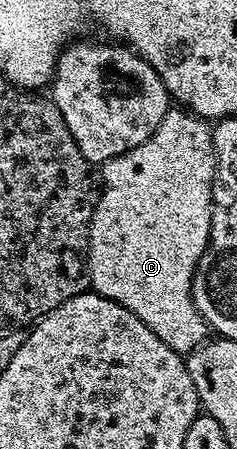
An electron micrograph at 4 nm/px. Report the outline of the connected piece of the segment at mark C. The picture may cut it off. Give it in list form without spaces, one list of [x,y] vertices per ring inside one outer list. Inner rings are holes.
[[[168,107],[165,118],[161,118],[161,126],[157,126],[157,130],[148,140],[141,142],[141,146],[133,146],[133,150],[113,158],[108,164],[102,165],[99,201],[91,219],[91,237],[87,239],[87,275],[90,287],[100,296],[109,298],[125,306],[125,310],[137,314],[137,318],[141,318],[141,322],[145,322],[145,326],[149,326],[149,330],[153,330],[153,334],[157,334],[157,338],[165,342],[165,346],[169,346],[174,352],[180,354],[194,352],[209,336],[209,329],[203,320],[203,315],[195,309],[195,303],[191,297],[191,280],[195,276],[196,268],[199,267],[199,260],[208,251],[211,243],[211,187],[214,177],[215,147],[208,121],[202,116],[194,116],[192,112],[182,107]]]

